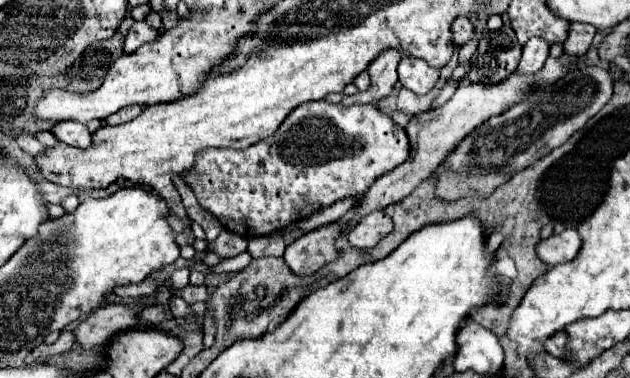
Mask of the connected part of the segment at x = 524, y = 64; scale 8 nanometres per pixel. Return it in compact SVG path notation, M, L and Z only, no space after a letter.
M537 36L529 38L527 44L523 46L523 56L521 56L521 62L519 62L519 72L521 74L535 74L537 70L543 68L547 56L549 56L549 42L541 40Z

